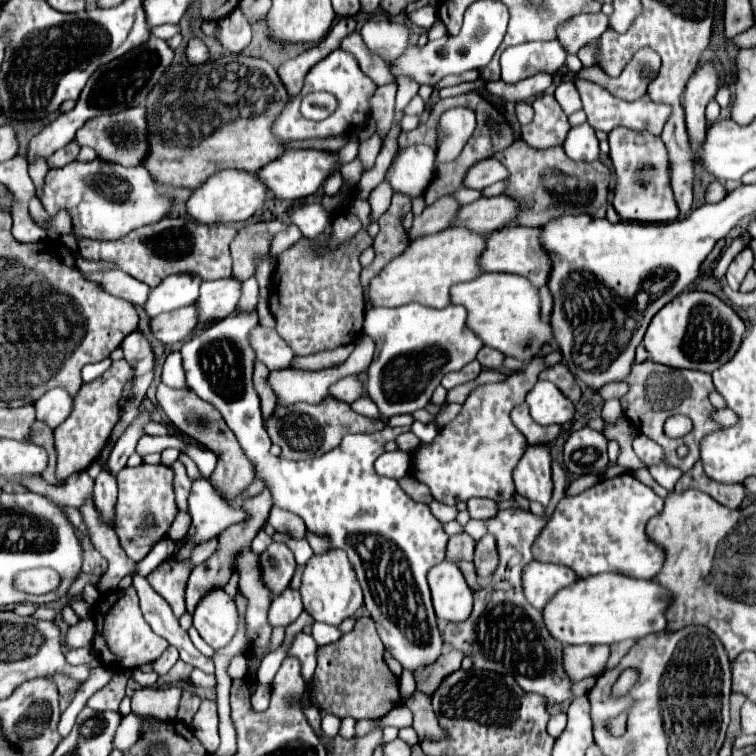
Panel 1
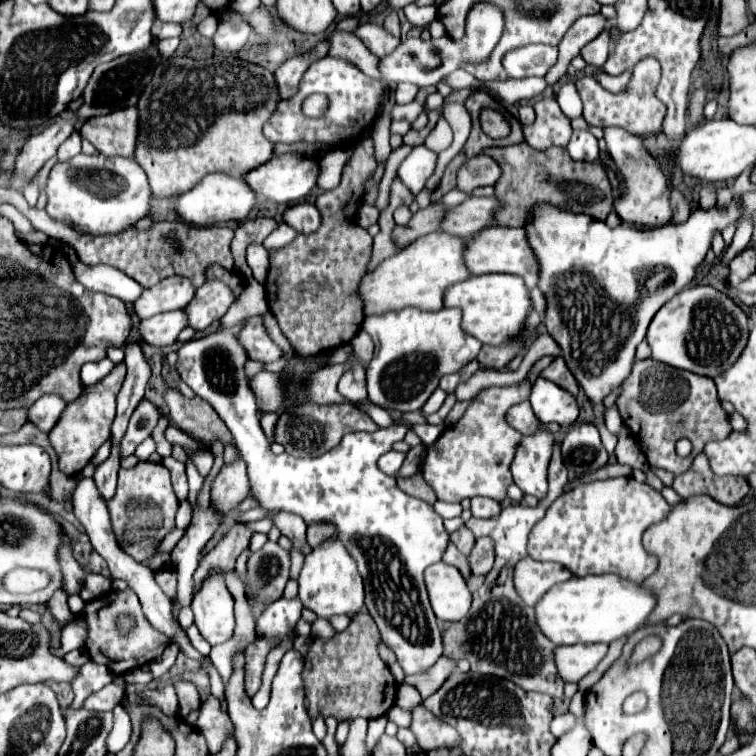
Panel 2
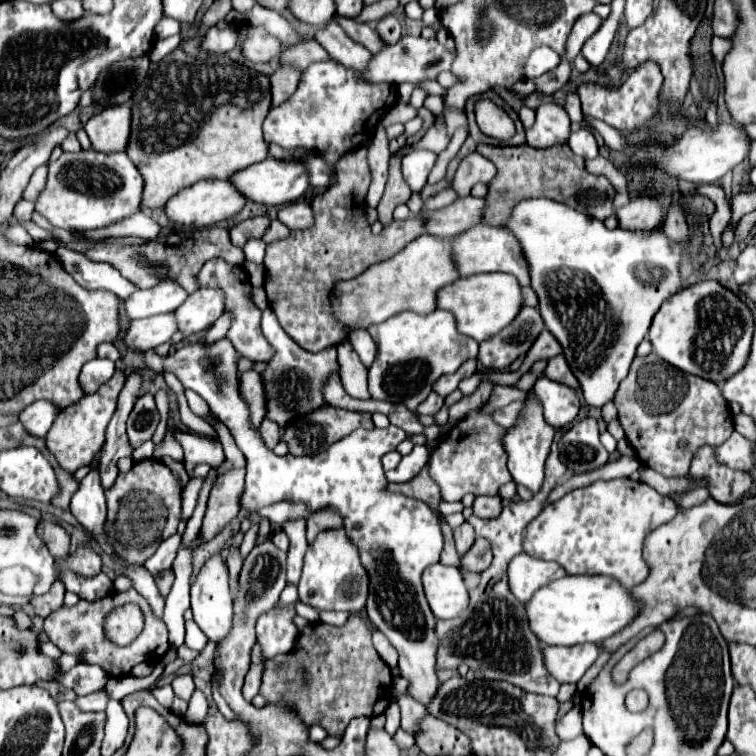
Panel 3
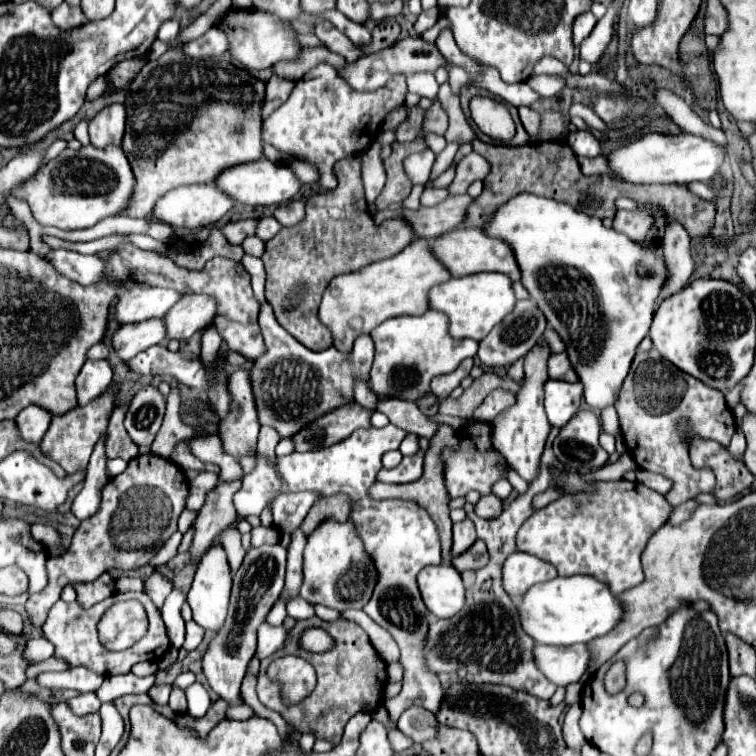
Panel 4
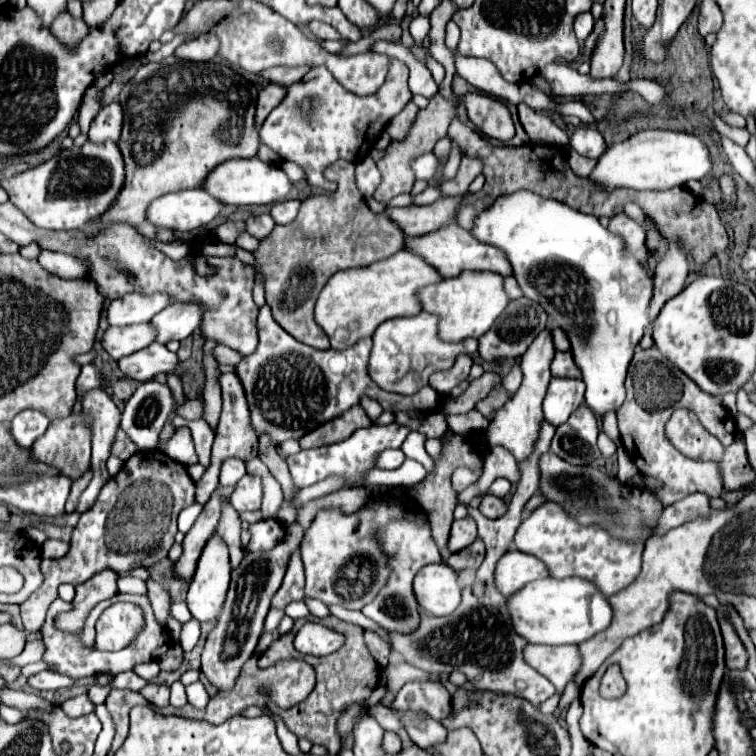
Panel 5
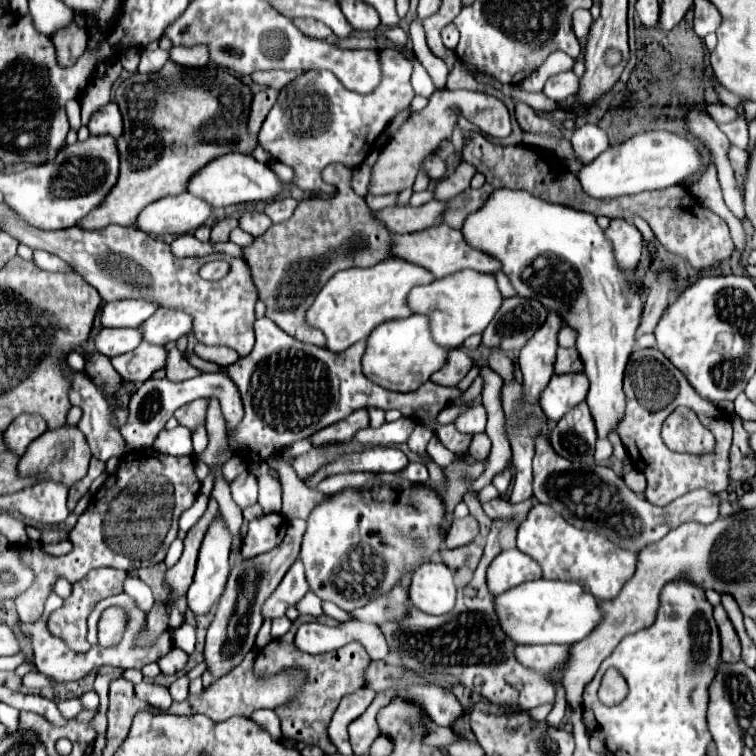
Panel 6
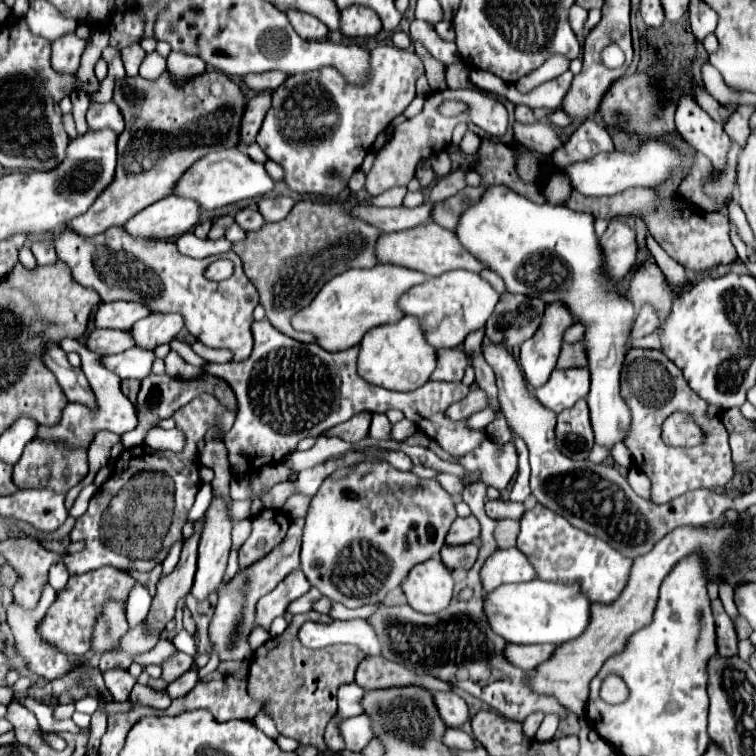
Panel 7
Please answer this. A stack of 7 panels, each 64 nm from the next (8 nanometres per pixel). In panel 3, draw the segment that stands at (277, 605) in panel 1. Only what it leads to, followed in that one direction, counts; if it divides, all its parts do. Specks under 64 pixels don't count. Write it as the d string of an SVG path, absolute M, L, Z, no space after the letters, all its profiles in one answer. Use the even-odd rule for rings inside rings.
M294 604L274 606L256 620L256 636L266 658L276 654L288 654L298 640L298 630L294 626Z

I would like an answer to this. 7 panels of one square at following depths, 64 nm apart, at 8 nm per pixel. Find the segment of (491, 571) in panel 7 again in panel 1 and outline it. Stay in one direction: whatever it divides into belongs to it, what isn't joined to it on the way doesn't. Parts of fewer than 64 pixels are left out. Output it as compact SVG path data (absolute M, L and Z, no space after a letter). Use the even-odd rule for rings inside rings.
M532 562L524 568L524 594L532 606L542 610L556 592L574 584L576 572L568 566Z

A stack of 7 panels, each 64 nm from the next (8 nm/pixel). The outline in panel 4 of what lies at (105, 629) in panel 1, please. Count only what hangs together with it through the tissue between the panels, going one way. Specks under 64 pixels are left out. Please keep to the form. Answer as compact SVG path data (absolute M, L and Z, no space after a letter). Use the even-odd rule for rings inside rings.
M114 592L110 598L94 604L92 608L80 608L78 602L66 604L66 602L58 600L58 604L52 606L52 610L50 610L50 614L48 614L46 622L44 622L44 634L56 646L56 654L54 656L68 660L70 668L86 666L86 668L90 668L94 672L100 672L100 674L106 674L106 676L128 674L134 664L144 662L144 660L158 660L170 648L170 641L168 636L166 636L166 626L164 626L162 617L155 606L147 606L147 594L145 592ZM131 599L138 600L145 608L148 618L148 632L142 636L142 640L138 640L134 646L130 646L126 650L120 650L120 652L108 650L98 640L96 624L100 622L104 610L108 610L112 604L116 604L116 602L121 600Z

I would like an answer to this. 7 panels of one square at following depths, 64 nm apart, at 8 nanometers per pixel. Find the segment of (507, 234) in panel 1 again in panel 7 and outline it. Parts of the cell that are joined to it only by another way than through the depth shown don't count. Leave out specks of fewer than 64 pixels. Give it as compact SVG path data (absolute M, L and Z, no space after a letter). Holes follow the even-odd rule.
M436 222L422 224L420 228L410 228L404 232L394 232L394 234L382 234L380 246L378 246L378 262L390 262L390 264L400 264L418 272L424 272L426 276L440 276L450 270L470 270L470 272L482 272L488 270L488 266L480 260L476 260L474 254L470 254L458 240L456 232L438 226Z

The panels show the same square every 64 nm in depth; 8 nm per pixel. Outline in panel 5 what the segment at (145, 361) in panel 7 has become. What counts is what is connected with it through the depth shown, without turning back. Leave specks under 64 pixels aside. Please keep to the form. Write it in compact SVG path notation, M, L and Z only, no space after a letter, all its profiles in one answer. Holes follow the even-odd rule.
M156 342L150 344L150 348L142 348L140 352L134 352L132 356L126 356L124 360L118 360L120 370L140 382L152 380L152 376L156 374L168 374L174 372L176 366L180 366L180 358L178 354L170 352L164 344Z

